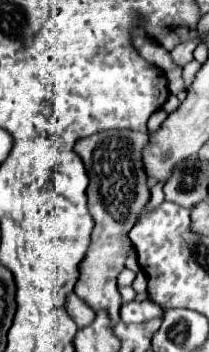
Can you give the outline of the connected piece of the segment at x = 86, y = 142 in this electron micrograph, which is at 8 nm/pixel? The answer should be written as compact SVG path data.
M107 130L101 134L93 134L89 138L81 138L75 144L75 152L85 164L89 186L87 186L87 206L93 216L93 232L91 232L91 248L79 264L79 280L75 284L75 294L91 306L95 312L105 310L115 326L119 322L121 294L117 290L117 274L125 268L127 258L127 232L133 228L139 212L149 200L149 180L143 172L141 150L147 144L147 132L133 130Z

